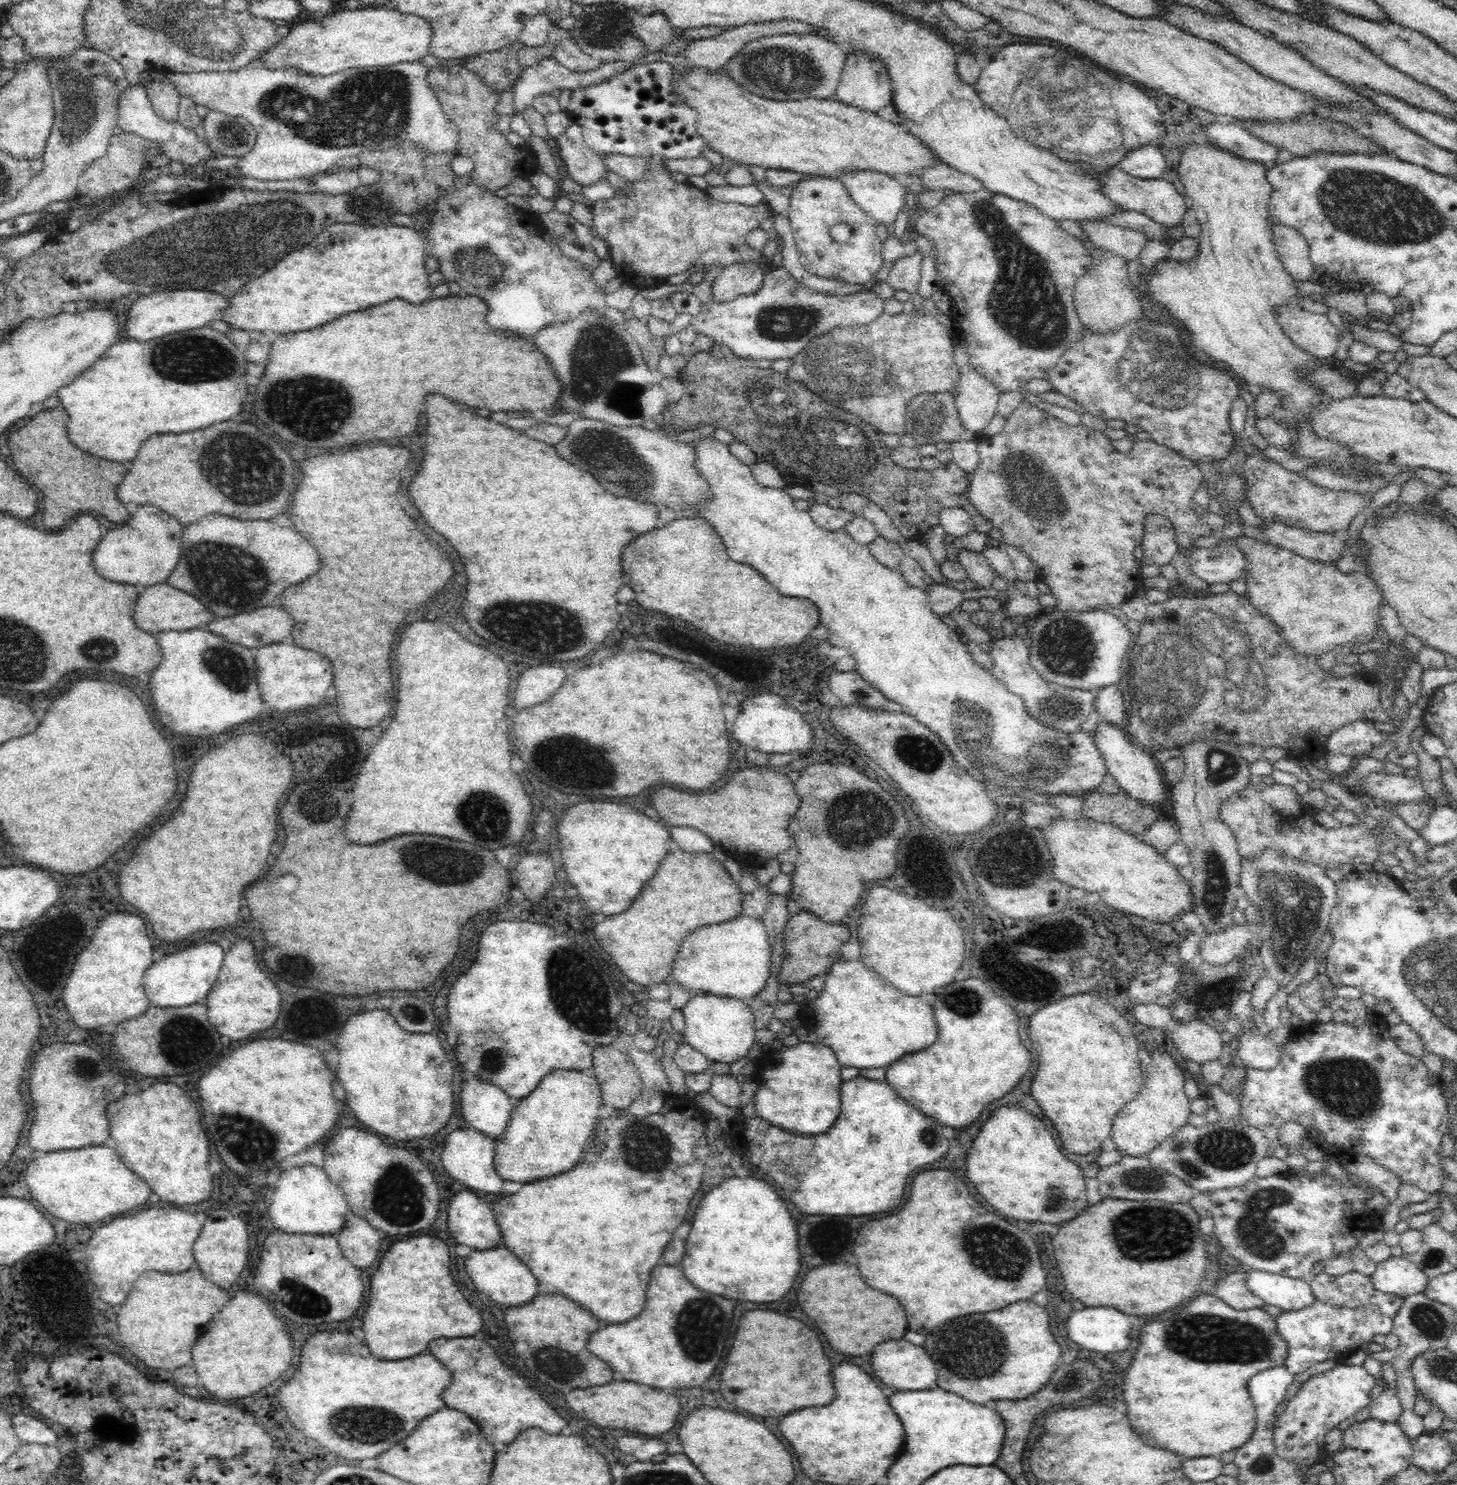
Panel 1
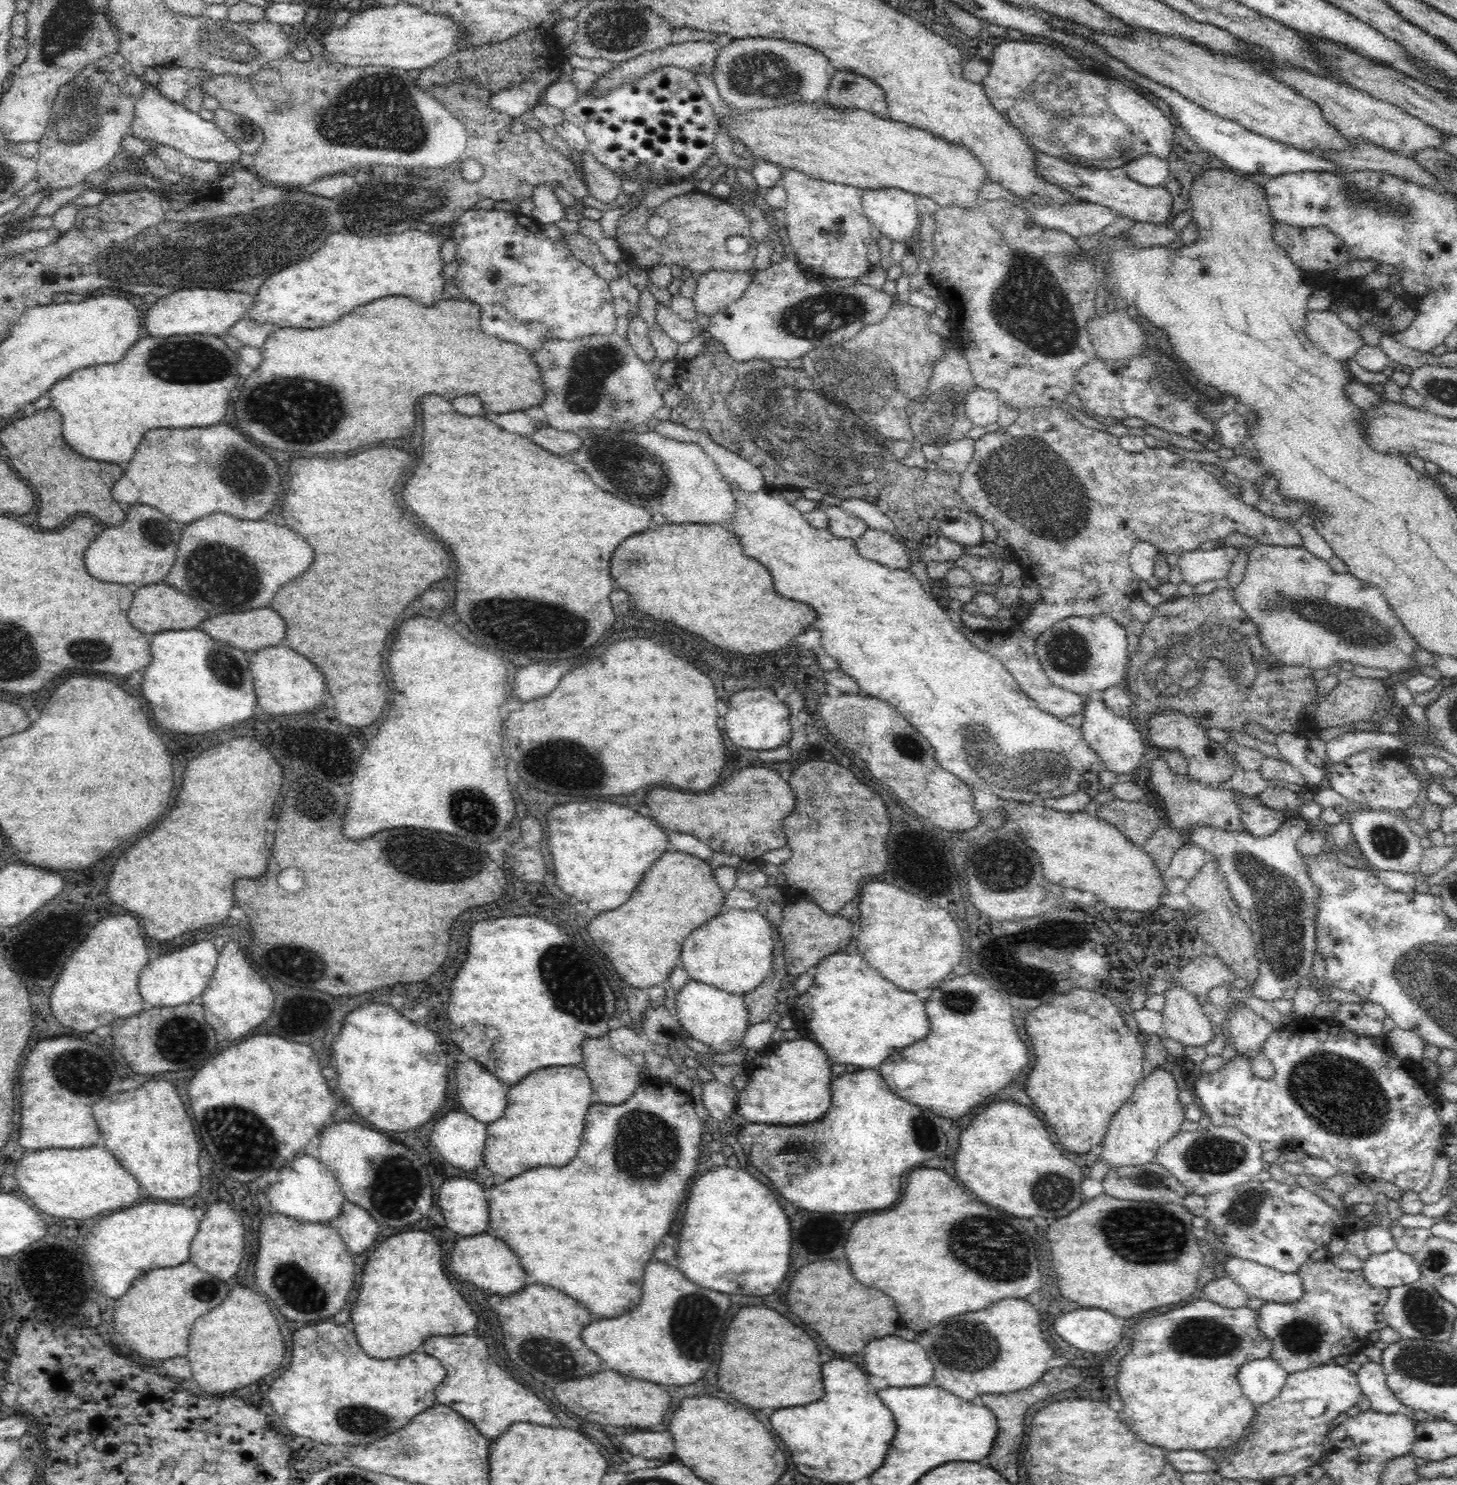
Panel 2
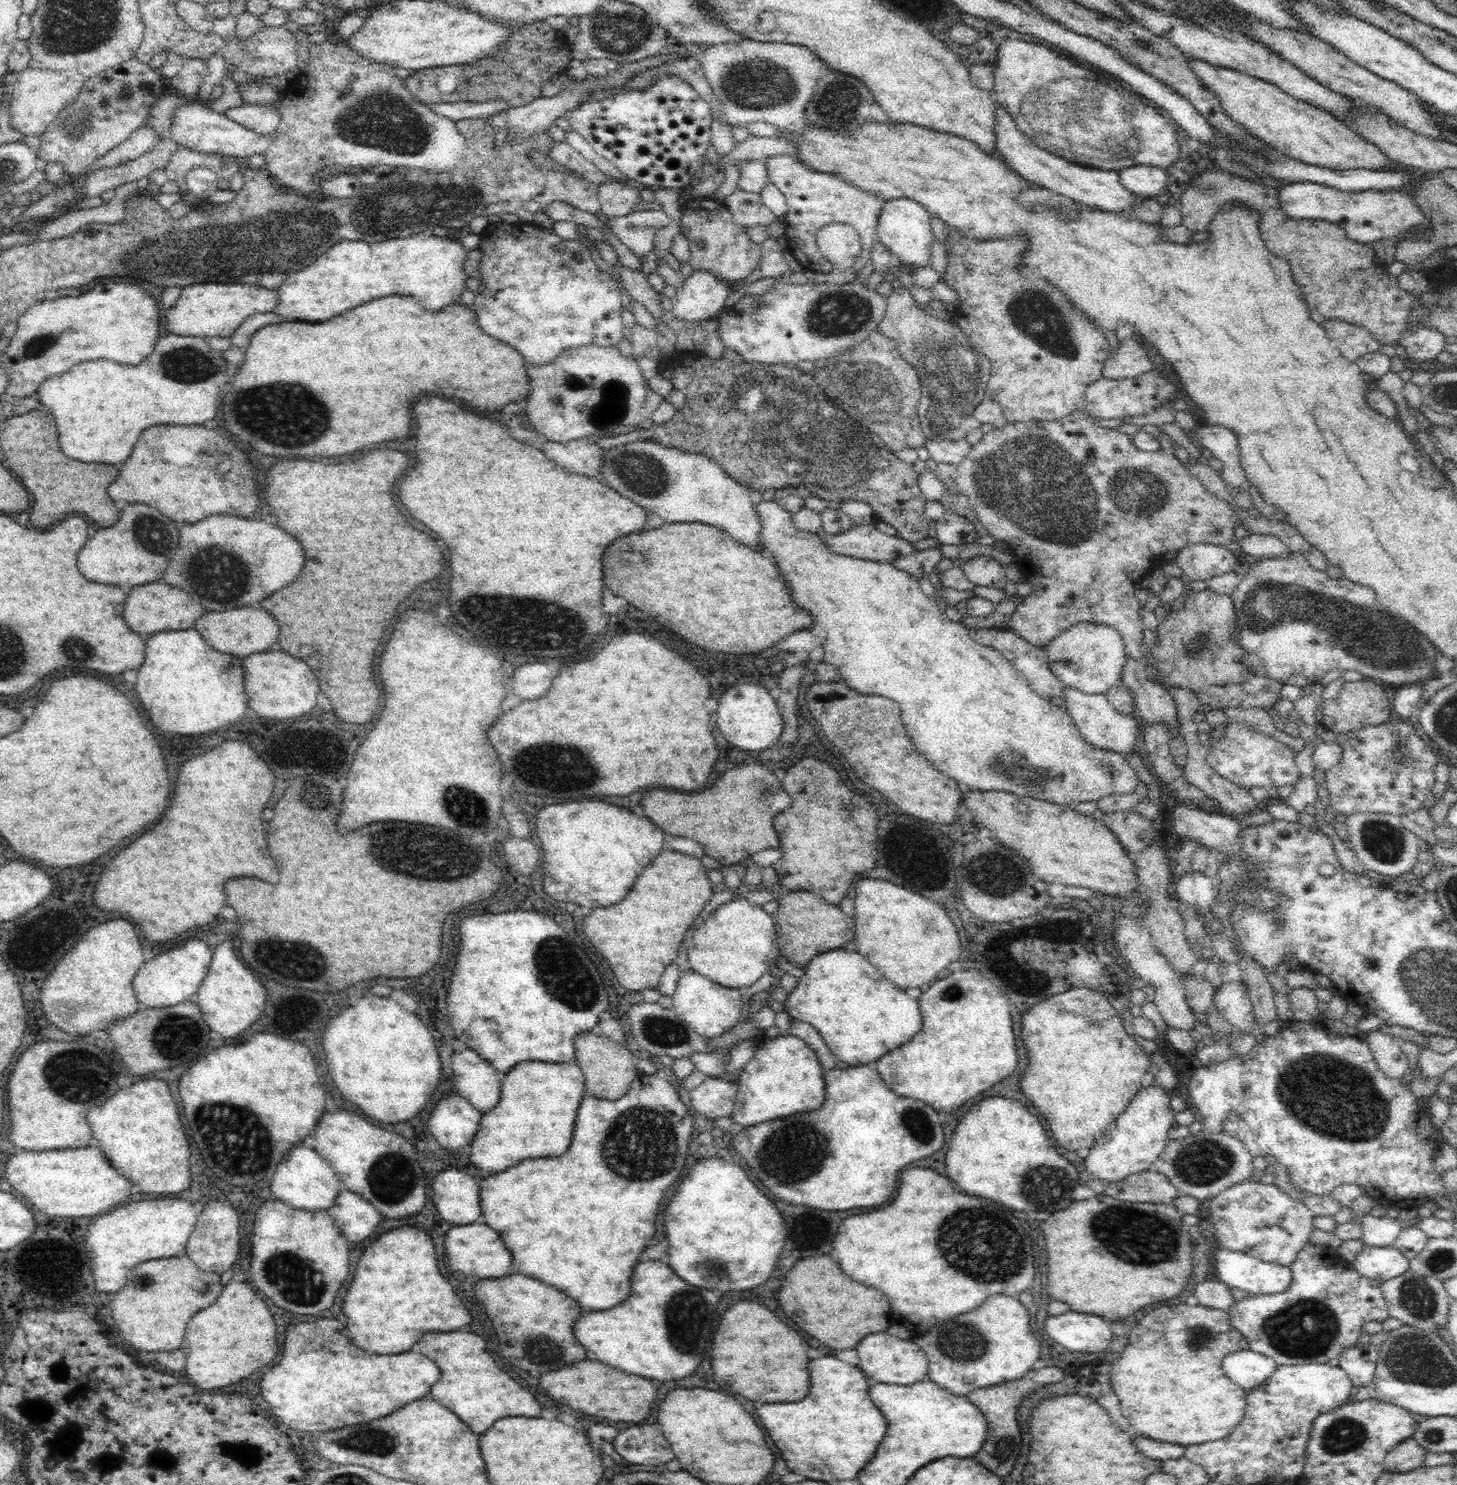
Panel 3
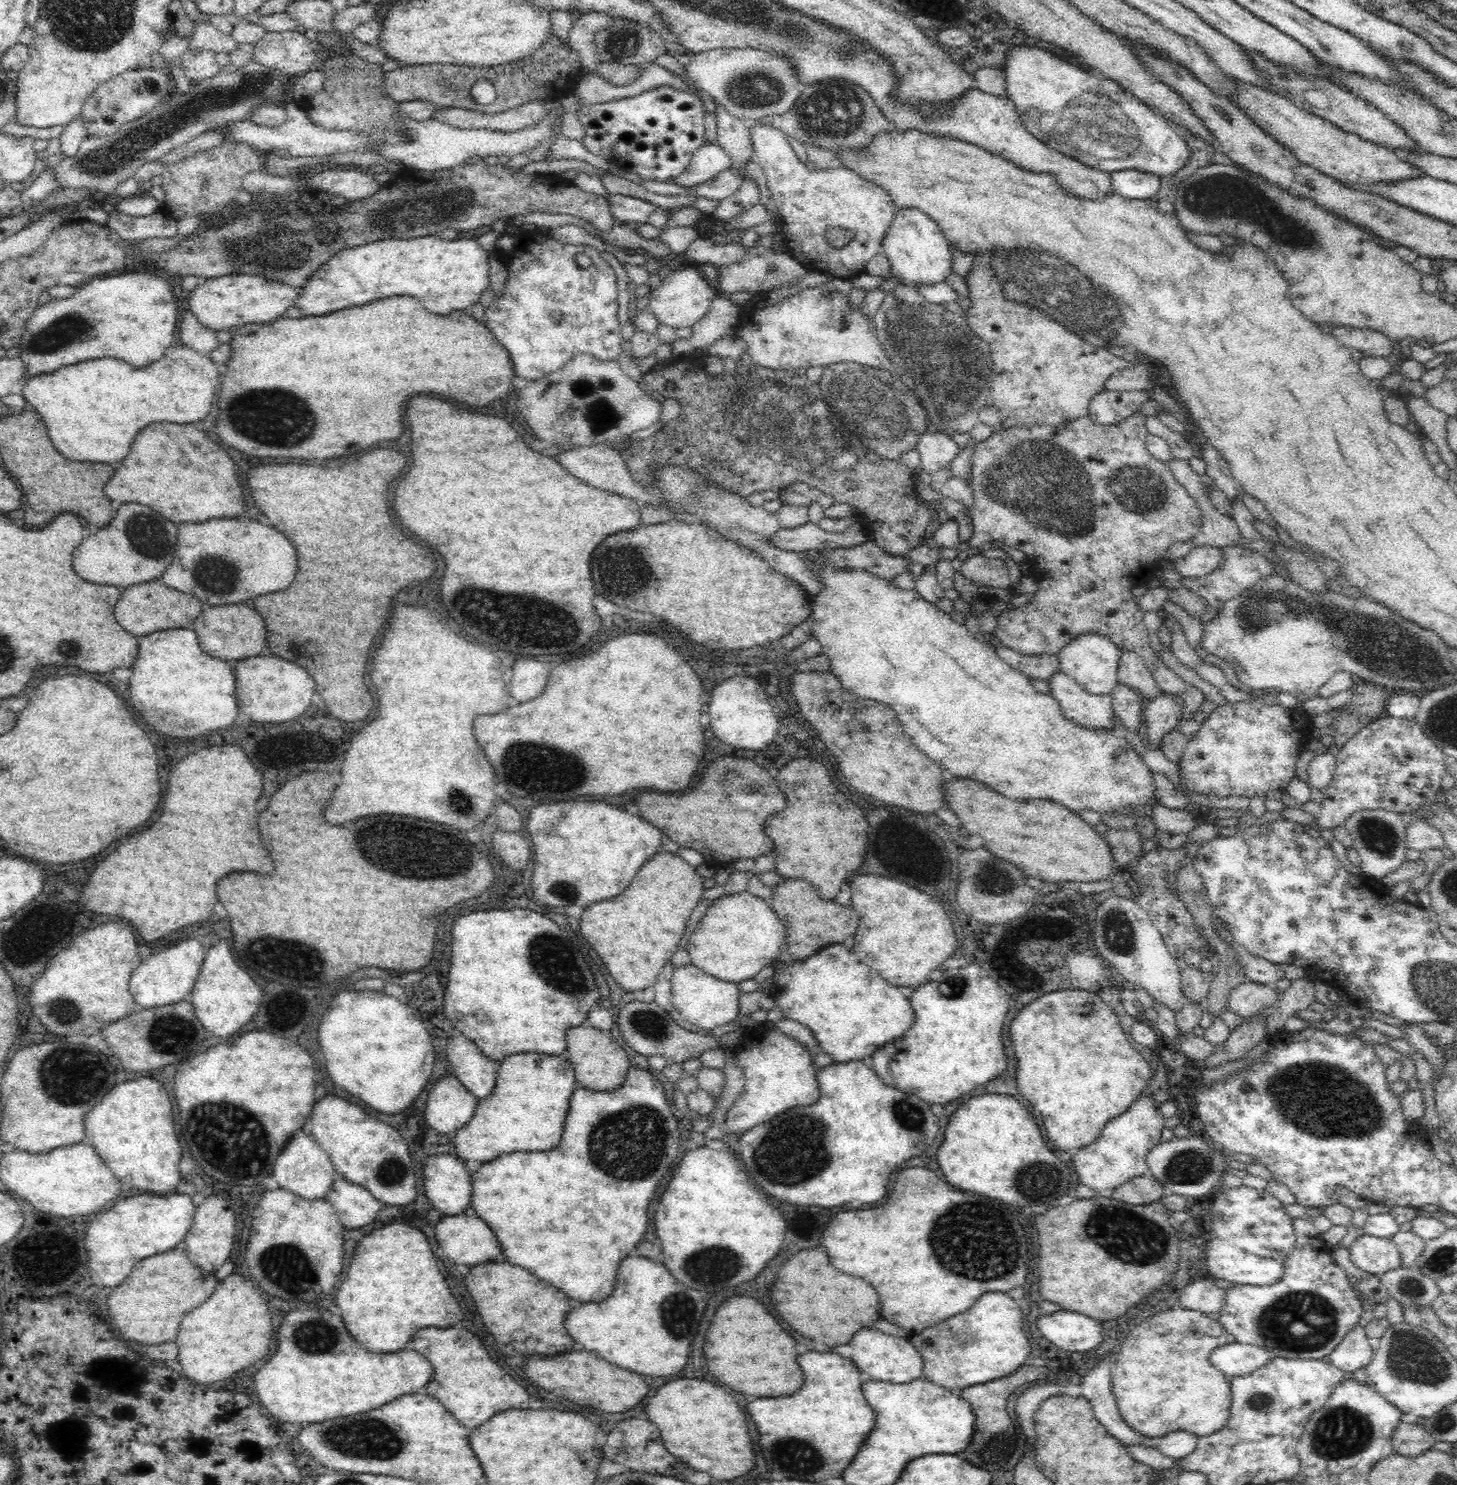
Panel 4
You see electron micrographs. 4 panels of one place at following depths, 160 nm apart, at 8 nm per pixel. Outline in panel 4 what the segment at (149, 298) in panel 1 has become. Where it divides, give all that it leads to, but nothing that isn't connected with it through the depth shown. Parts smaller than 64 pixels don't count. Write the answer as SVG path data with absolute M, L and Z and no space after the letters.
M259 275L220 276L206 279L204 284L200 282L197 288L190 291L192 294L190 295L189 308L206 328L213 331L222 329L226 331L246 323L266 324L278 320L288 308L296 305L299 290L300 288L292 287L292 285L285 284L285 282L274 282L273 279L266 279Z

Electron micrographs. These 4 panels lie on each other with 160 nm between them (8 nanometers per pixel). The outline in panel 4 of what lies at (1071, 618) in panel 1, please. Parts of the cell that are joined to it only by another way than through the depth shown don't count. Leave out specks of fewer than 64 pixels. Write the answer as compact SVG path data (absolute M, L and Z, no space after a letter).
M1083 634L1072 639L1057 654L1059 656L1059 670L1070 676L1088 694L1094 696L1109 695L1119 683L1117 672L1121 647L1110 639L1098 634Z

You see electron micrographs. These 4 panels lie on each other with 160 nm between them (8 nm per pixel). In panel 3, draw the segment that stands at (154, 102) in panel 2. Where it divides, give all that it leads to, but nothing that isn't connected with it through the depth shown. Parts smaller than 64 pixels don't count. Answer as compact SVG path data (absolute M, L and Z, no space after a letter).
M194 99L183 103L174 112L170 130L171 138L190 150L224 154L244 161L253 154L263 154L272 143L275 143L276 138L275 132L270 134L254 132L235 120L230 120L225 113L213 111L208 104L201 104Z

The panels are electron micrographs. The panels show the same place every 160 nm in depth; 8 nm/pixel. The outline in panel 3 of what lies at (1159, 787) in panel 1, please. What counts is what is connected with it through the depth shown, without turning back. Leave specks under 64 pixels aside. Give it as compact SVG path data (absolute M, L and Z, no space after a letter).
M1063 685L1062 698L1065 700L1066 712L1088 744L1093 744L1110 752L1119 752L1124 756L1130 755L1130 752L1134 750L1136 736L1139 732L1136 729L1137 718L1116 712L1108 700L1107 693L1087 695L1077 688Z

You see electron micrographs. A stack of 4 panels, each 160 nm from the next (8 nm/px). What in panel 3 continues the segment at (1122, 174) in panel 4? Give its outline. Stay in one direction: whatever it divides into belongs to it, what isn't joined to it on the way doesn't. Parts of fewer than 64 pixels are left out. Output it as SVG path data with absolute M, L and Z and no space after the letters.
M1138 165L1118 170L1120 183L1124 190L1140 197L1156 197L1166 188L1168 172L1166 168Z

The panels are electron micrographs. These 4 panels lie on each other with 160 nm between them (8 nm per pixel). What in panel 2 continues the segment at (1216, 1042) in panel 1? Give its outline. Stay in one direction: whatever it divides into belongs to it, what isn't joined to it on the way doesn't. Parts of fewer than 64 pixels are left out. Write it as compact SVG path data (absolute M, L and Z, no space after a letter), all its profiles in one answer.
M1170 986L1164 992L1164 1007L1160 1010L1165 1036L1183 1046L1204 1046L1217 1033L1202 1006L1192 993L1183 988Z

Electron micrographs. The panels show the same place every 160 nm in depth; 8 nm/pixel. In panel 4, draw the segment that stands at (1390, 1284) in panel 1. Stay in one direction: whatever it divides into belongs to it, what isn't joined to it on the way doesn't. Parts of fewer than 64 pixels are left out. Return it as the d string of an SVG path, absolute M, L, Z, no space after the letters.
M1364 1231L1349 1248L1352 1263L1360 1270L1380 1276L1391 1269L1401 1269L1401 1259L1391 1238L1370 1235Z

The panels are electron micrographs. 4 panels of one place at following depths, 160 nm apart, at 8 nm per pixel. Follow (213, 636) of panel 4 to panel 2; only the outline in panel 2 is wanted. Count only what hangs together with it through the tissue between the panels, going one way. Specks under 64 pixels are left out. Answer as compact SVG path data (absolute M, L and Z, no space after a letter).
M256 608L244 610L244 612L234 612L208 618L200 624L200 629L204 630L208 636L234 648L243 650L247 653L266 648L266 646L276 646L284 640L286 634L286 624L284 620L270 608Z

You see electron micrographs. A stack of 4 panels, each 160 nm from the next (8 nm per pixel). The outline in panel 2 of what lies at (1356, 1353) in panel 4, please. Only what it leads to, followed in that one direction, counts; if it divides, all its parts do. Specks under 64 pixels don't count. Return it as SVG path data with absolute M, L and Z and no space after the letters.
M1368 1358L1366 1363L1359 1364L1356 1375L1361 1395L1366 1396L1375 1411L1394 1414L1403 1410L1400 1401L1386 1387L1386 1376L1380 1363Z

